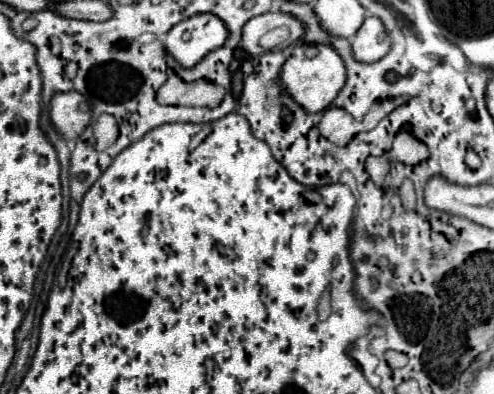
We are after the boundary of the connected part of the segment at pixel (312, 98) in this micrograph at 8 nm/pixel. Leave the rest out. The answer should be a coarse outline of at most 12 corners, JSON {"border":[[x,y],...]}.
{"border":[[297,44],[281,84],[307,112],[325,110],[347,80],[329,44]]}

